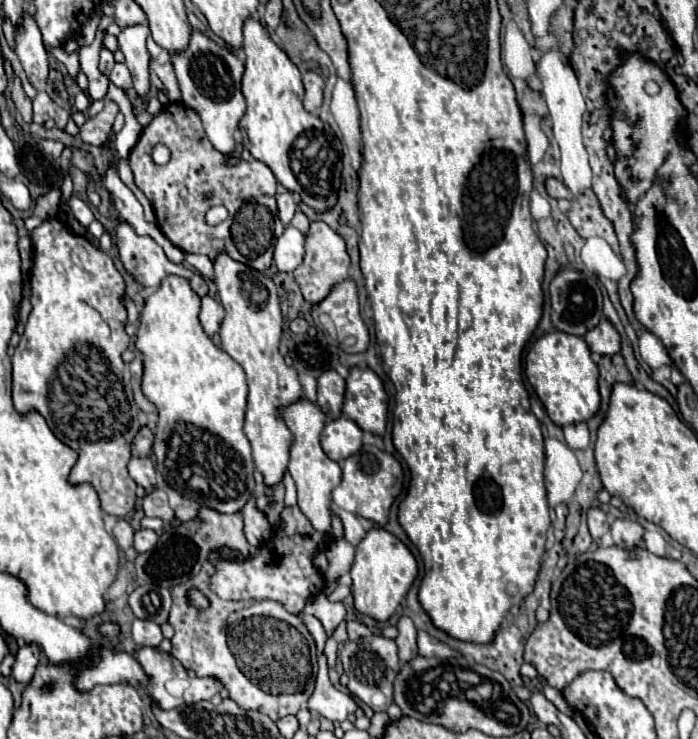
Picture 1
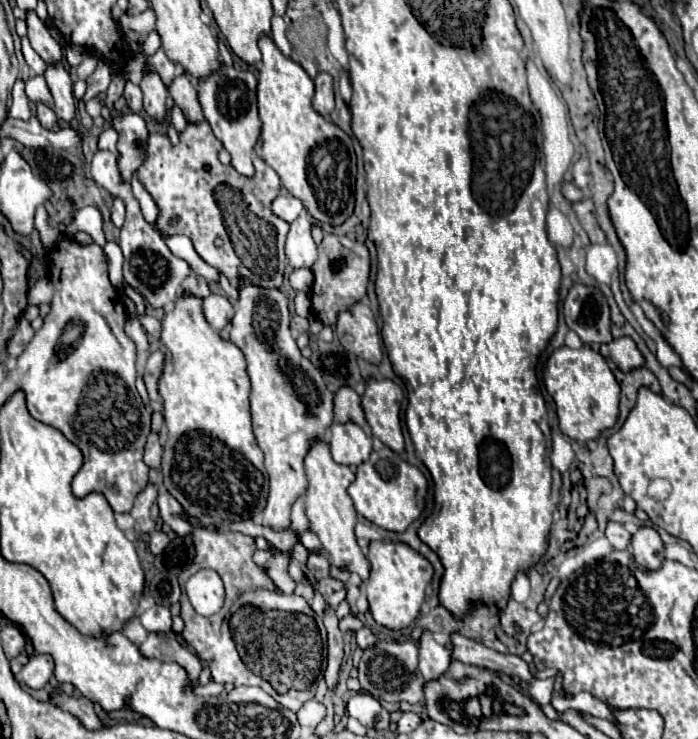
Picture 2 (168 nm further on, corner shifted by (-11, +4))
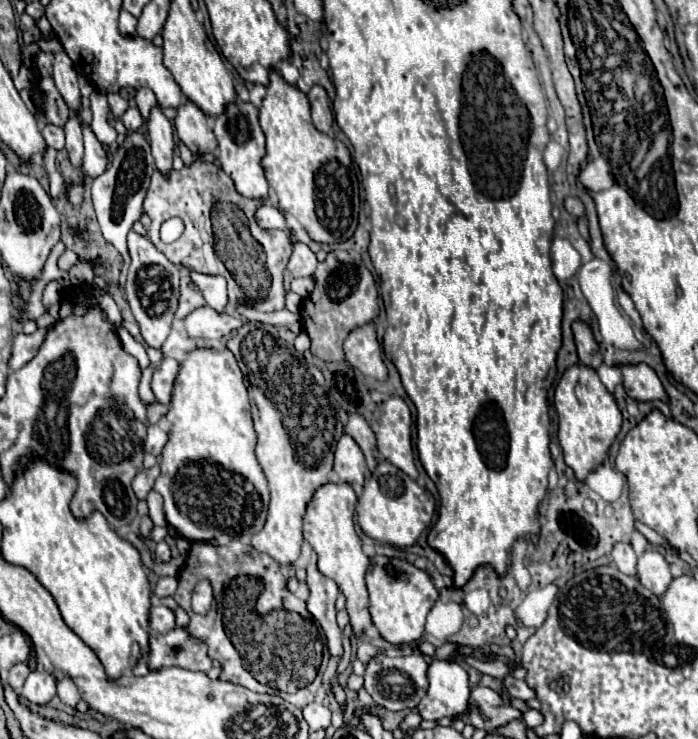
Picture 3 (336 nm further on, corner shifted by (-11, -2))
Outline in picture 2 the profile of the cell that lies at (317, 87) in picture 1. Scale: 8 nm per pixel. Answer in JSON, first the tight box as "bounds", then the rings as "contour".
{"bounds":[312,72,334,118],"contour":[[[320,72],[314,78],[314,84],[316,84],[316,94],[314,94],[312,106],[324,118],[328,118],[332,108],[334,108],[334,80],[332,80],[332,76],[328,72]]]}

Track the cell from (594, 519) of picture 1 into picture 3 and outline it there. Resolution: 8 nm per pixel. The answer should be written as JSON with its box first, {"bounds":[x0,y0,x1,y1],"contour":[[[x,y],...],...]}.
{"bounds":[612,544,638,576],"contour":[[[616,544],[616,548],[612,550],[612,560],[620,572],[624,572],[628,576],[636,576],[638,558],[630,544]]]}

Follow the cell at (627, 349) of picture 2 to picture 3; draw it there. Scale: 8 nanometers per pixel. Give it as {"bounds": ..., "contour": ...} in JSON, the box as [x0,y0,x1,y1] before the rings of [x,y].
{"bounds":[620,364,668,402],"contour":[[[636,364],[636,368],[620,368],[624,374],[624,388],[630,398],[638,402],[662,400],[668,402],[668,396],[656,376],[656,372],[646,364]]]}

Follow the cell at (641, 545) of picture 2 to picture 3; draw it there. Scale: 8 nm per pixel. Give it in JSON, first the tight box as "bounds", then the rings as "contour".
{"bounds":[638,550,672,596],"contour":[[[650,550],[638,558],[638,580],[656,596],[662,596],[666,592],[672,582],[672,574],[662,552]]]}

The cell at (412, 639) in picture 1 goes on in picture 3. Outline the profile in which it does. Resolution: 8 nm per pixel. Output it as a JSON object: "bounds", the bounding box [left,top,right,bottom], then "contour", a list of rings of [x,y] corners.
{"bounds":[418,660,470,720],"contour":[[[434,660],[428,668],[428,696],[420,702],[418,710],[424,720],[436,720],[436,718],[452,718],[452,716],[468,716],[470,710],[470,684],[468,684],[468,674],[464,668],[460,668],[456,662],[448,660]]]}

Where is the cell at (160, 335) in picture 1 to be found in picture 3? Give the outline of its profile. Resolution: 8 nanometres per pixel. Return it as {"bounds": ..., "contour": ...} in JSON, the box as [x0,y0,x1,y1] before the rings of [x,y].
{"bounds":[154,350,268,542],"contour":[[[192,350],[182,362],[170,410],[166,418],[172,422],[170,440],[162,450],[162,472],[154,482],[154,490],[164,498],[166,522],[190,542],[216,542],[222,534],[252,538],[262,530],[268,512],[268,484],[256,460],[256,430],[250,416],[248,390],[242,382],[242,372],[230,350]]]}

